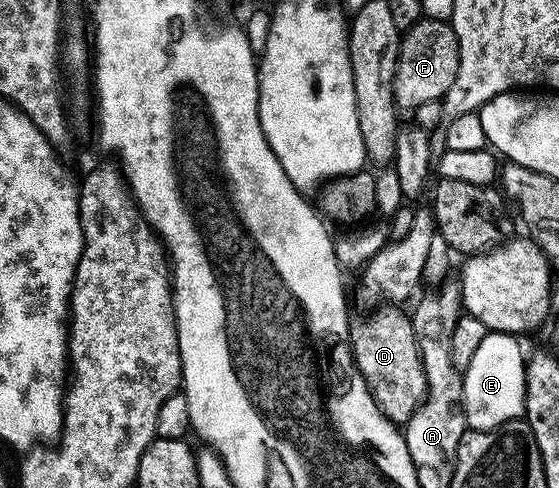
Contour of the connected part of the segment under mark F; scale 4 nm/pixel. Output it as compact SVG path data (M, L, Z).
M422 17L409 31L403 32L400 57L396 62L396 79L392 82L397 108L415 109L428 101L443 100L454 85L460 65L460 42L451 22Z

